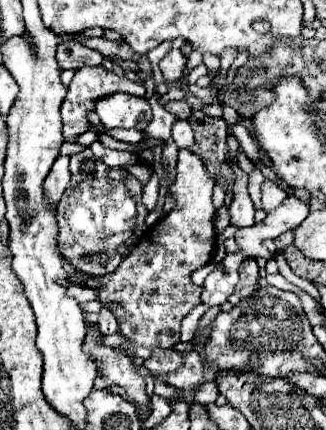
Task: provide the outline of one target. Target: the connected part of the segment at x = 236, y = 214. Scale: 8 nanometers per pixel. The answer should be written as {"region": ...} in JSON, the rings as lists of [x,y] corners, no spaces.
{"region":[[[232,160],[232,170],[236,174],[236,182],[234,182],[234,200],[230,204],[230,222],[232,222],[232,226],[238,226],[238,228],[254,226],[256,210],[248,196],[248,174],[244,170],[240,170],[236,160]]]}

